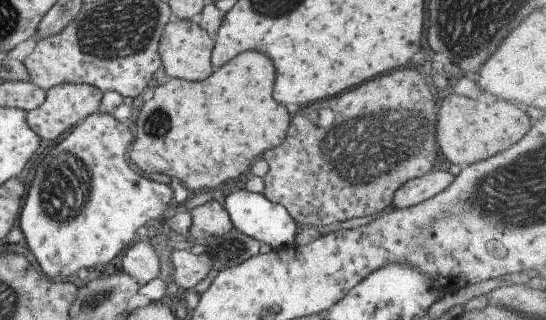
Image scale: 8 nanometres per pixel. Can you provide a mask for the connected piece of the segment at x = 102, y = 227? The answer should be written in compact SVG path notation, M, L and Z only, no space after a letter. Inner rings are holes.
M93 112L76 123L73 131L59 141L61 147L51 149L37 165L19 213L18 225L35 255L39 269L47 277L71 277L73 273L77 274L79 267L109 263L133 241L135 231L146 220L162 218L163 211L171 203L172 190L163 182L143 179L129 167L128 151L133 140L132 126L115 120L111 115ZM65 147L79 147L79 157L71 151L65 151Z

